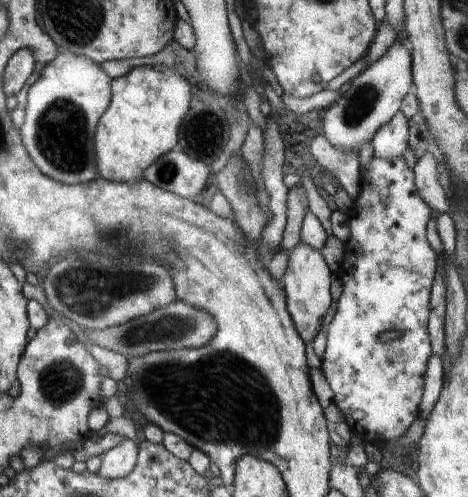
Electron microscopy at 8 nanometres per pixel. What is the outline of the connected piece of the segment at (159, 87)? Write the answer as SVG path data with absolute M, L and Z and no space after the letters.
M168 66L132 68L126 76L112 79L112 100L95 133L96 170L106 182L140 182L148 166L176 146L178 126L190 106L190 84Z

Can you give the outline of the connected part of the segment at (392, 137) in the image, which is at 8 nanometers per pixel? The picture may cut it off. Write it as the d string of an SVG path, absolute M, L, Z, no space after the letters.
M397 113L388 124L380 126L380 129L370 140L374 148L374 154L384 158L384 160L396 160L404 156L408 150L408 124L406 116Z

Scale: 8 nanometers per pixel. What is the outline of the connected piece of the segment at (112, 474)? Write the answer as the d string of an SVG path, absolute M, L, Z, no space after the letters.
M124 438L121 444L103 454L101 466L97 471L106 480L118 480L130 474L137 460L137 442Z

